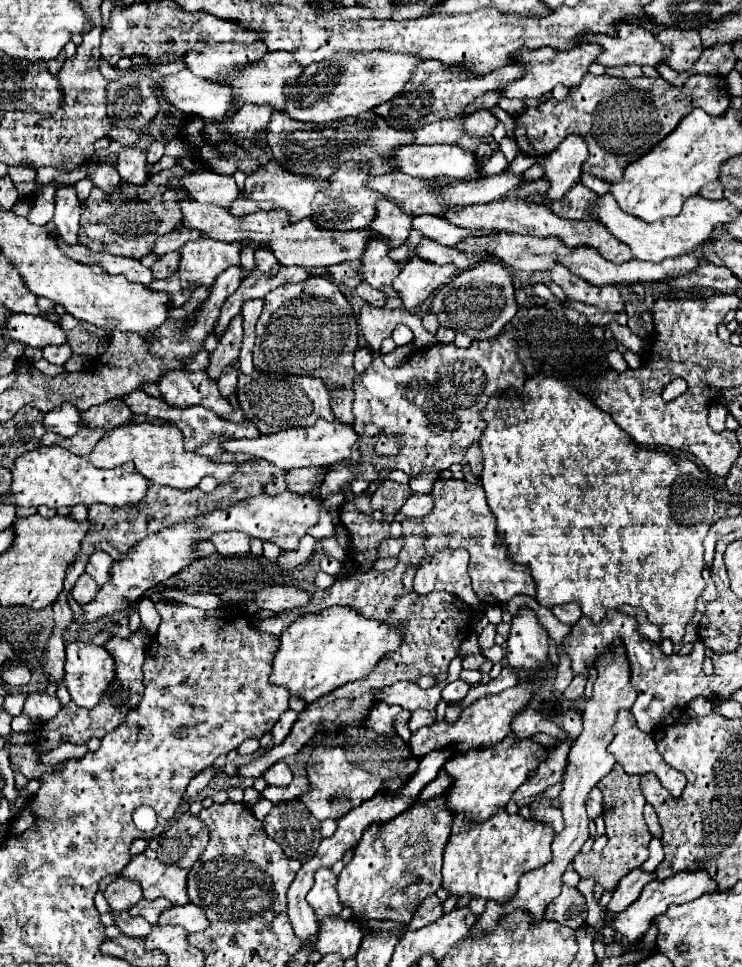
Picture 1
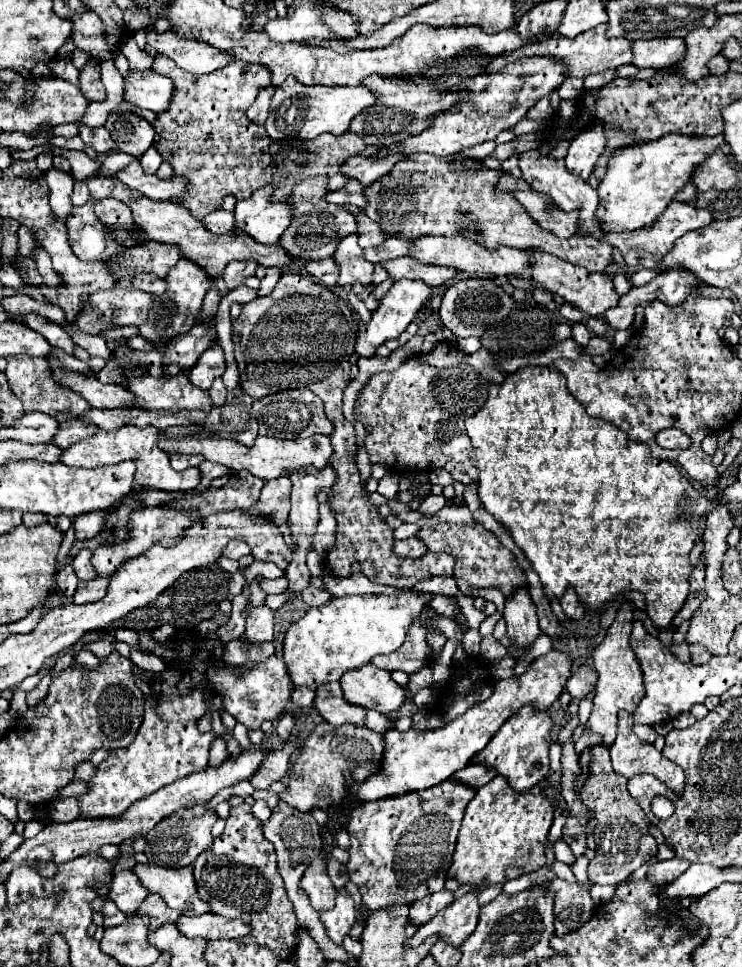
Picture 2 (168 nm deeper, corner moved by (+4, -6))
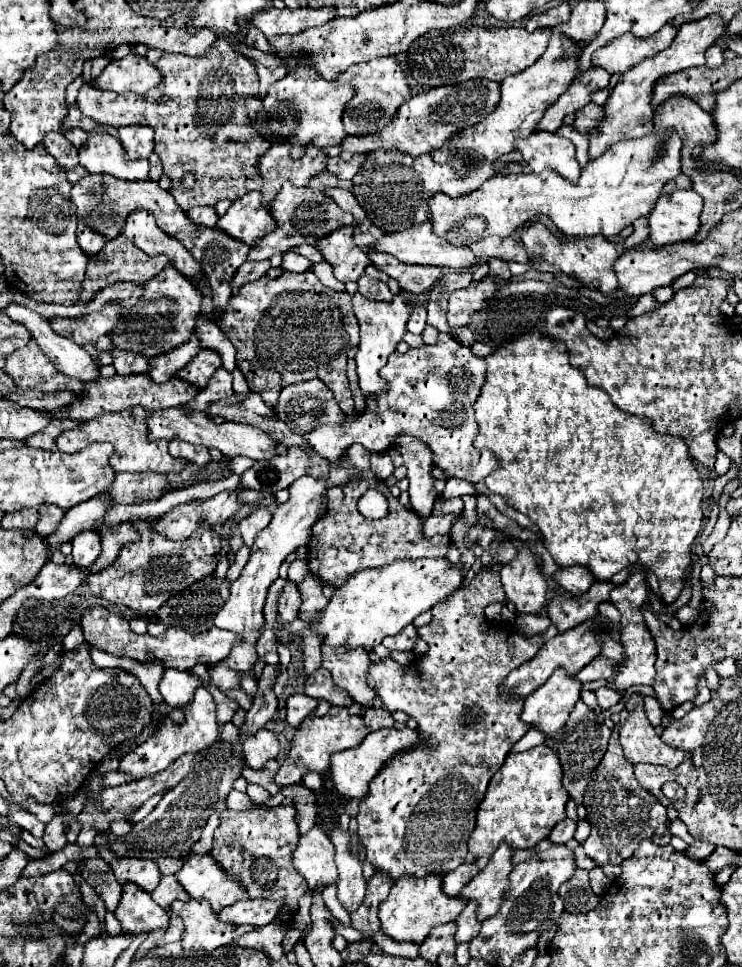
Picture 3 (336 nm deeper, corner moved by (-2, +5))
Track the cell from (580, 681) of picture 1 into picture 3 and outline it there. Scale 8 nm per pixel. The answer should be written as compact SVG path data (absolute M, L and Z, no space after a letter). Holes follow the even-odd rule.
M600 655L592 663L588 663L582 671L578 671L576 679L580 679L582 683L596 681L596 679L610 679L616 675L616 667L618 667L616 661L610 661L608 657Z

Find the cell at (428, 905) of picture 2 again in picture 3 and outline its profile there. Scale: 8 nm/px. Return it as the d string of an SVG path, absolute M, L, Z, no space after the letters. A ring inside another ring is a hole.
M462 863L456 871L450 871L444 877L444 893L448 895L460 895L460 891L472 881L472 877L478 873L480 869L472 863Z

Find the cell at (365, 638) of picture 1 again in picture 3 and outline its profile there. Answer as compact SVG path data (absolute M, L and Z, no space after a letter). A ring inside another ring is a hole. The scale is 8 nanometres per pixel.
M402 559L386 567L362 569L348 577L348 581L336 589L328 607L320 611L320 623L312 629L326 635L322 643L330 647L376 647L388 635L398 635L420 613L446 601L456 589L462 587L464 565L452 565L442 559Z

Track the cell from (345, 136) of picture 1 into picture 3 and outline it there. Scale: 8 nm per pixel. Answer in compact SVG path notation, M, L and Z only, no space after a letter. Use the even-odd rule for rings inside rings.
M274 143L262 157L260 157L260 161L258 161L258 173L260 173L260 177L264 179L264 185L262 185L262 203L266 203L266 205L270 205L272 203L272 199L276 197L276 193L280 191L280 187L282 187L282 183L284 181L292 181L294 185L306 185L312 177L316 177L320 171L324 171L324 163L326 163L326 155L324 155L324 151L322 149L318 149L318 147L308 147L306 149L306 155L302 157L302 159L298 159L298 161L292 161L290 159L290 147L286 145L286 143Z

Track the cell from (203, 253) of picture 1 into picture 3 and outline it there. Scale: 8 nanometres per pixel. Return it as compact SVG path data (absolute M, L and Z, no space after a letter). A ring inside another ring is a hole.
M166 267L160 275L156 275L144 285L144 295L136 305L132 305L130 309L122 309L118 323L110 331L112 347L120 351L140 353L146 359L152 359L190 341L198 315L200 315L200 291L196 291L196 287L192 287L188 279L176 275L172 267Z

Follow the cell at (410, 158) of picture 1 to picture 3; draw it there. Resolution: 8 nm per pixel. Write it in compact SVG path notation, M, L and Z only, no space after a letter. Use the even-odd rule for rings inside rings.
M354 155L350 161L342 161L340 157L326 161L326 171L334 173L338 179L352 179L356 171L360 171L360 163L364 163L364 155Z

